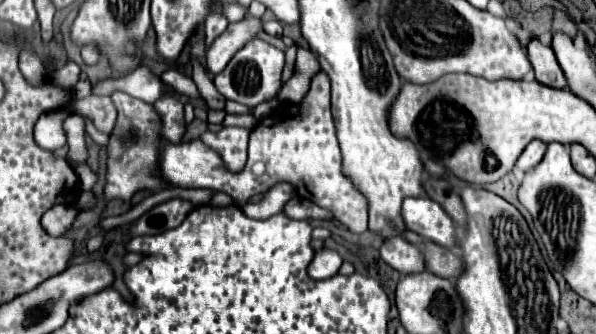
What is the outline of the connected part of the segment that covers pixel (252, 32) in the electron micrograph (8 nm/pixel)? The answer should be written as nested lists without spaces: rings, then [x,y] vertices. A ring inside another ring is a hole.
[[[246,16],[244,20],[240,20],[236,24],[228,24],[226,32],[214,40],[214,44],[210,46],[210,50],[206,54],[208,70],[212,74],[220,74],[220,70],[224,70],[224,66],[230,62],[230,58],[240,48],[244,48],[250,40],[258,38],[260,32],[262,32],[262,20],[258,16]]]

